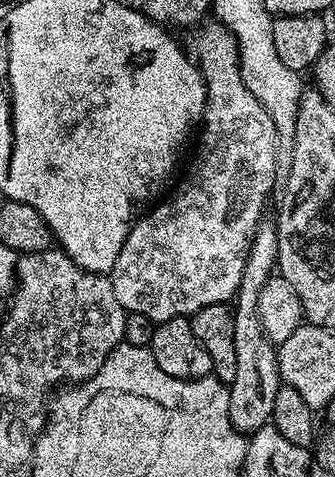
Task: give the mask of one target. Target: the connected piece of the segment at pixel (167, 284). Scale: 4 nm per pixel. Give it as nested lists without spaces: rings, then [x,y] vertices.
[[[223,26],[205,27],[194,37],[191,55],[197,64],[199,74],[205,82],[205,114],[199,127],[201,140],[197,143],[197,152],[193,155],[193,164],[190,165],[189,172],[185,175],[185,180],[181,184],[179,184],[180,182],[176,184],[176,187],[178,186],[177,192],[173,196],[170,194],[168,197],[162,198],[152,210],[142,214],[134,223],[127,241],[123,241],[123,249],[119,249],[119,261],[115,261],[111,272],[113,288],[115,289],[115,301],[119,301],[119,305],[123,305],[123,309],[130,316],[142,315],[143,318],[150,319],[150,324],[153,325],[163,321],[171,321],[172,319],[191,317],[199,309],[207,309],[207,305],[229,303],[236,296],[239,281],[243,277],[243,267],[247,265],[251,243],[257,232],[257,226],[263,222],[264,215],[261,214],[265,211],[265,202],[274,194],[275,124],[271,121],[271,113],[267,113],[267,109],[263,109],[259,97],[255,97],[255,93],[251,93],[251,89],[247,89],[247,85],[243,81],[241,76],[241,53],[237,50],[237,38]]]

